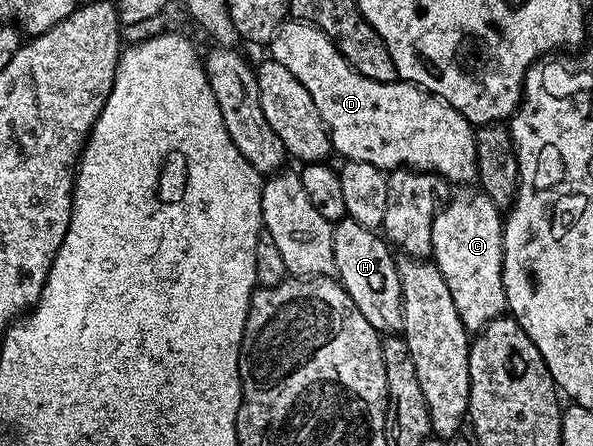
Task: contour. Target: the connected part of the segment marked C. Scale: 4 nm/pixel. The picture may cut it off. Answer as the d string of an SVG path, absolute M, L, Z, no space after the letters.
M462 191L459 197L454 197L450 202L443 204L438 212L434 215L432 223L432 247L434 252L432 260L438 266L440 275L444 275L444 283L448 283L448 291L452 291L452 303L456 303L456 315L460 315L460 323L464 323L467 333L477 335L488 323L492 323L492 319L503 316L507 312L506 292L504 291L504 283L502 282L502 227L504 217L500 210L496 207L496 203L492 199L488 199L488 195L481 191L475 193L466 193L470 191Z

